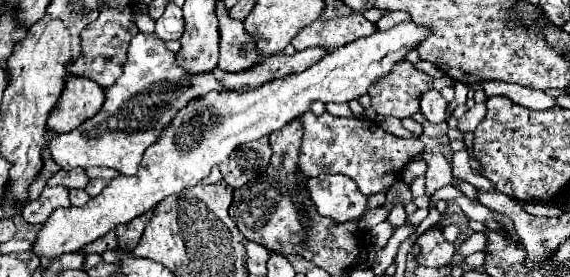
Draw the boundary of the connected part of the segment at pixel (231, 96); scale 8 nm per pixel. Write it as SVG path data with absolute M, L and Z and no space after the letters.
M401 22L385 32L377 30L371 36L359 38L333 50L331 54L325 54L317 64L303 72L287 74L247 92L211 90L209 94L187 102L187 106L181 108L177 116L161 130L157 142L145 150L135 176L119 174L103 188L99 196L91 198L81 208L69 206L53 210L43 228L37 232L37 240L33 242L31 252L49 260L55 260L65 252L79 252L87 242L93 242L115 226L131 222L133 218L149 212L167 196L195 186L199 180L209 176L213 166L227 162L235 148L245 142L265 138L285 124L297 120L311 108L315 100L323 104L357 100L369 92L369 86L385 78L391 68L411 50L415 50L429 34L431 28L427 26Z

